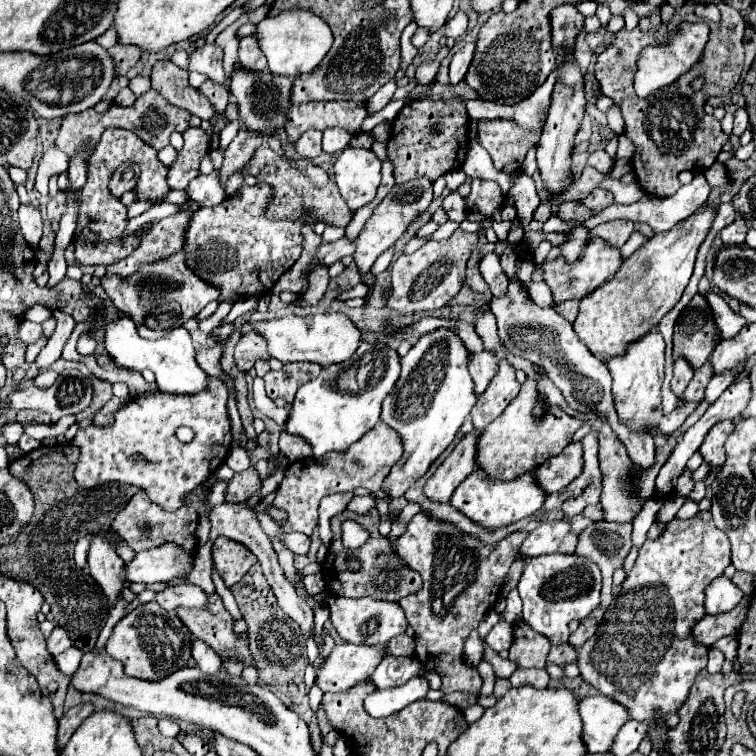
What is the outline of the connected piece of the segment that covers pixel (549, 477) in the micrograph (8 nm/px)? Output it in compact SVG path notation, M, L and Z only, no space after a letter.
M571 442L559 456L543 462L537 468L537 480L547 494L559 492L583 472L583 444Z

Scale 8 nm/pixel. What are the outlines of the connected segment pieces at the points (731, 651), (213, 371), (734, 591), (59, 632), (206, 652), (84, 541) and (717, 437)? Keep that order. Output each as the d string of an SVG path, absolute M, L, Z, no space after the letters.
M737 634L725 636L725 638L721 638L719 642L715 642L713 646L719 648L719 650L725 654L725 658L727 658L729 662L733 662L733 664L739 662L739 654L737 654Z
M217 344L217 346L213 346L213 348L199 350L199 352L197 352L197 362L199 362L199 366L201 366L209 376L220 378L228 383L231 376L228 376L228 374L223 371L222 367L219 366L221 348L223 348L223 344Z
M719 576L705 590L705 610L707 614L729 612L743 600L743 596L745 594L739 586L735 586L729 578Z
M54 628L51 636L47 638L47 650L53 656L59 656L61 652L65 652L71 646L71 640L67 636L67 632L63 632L63 628Z
M193 640L191 656L195 658L197 668L205 674L217 674L223 668L223 660L219 658L219 654L211 652L211 648L207 648L207 644L203 644L201 640Z
M87 534L87 536L79 538L75 544L75 564L79 568L85 568L85 564L87 564L87 552L89 552L91 540L93 540L93 534Z
M723 420L719 424L715 424L709 434L705 436L703 444L701 444L701 454L703 458L711 464L711 468L719 468L725 460L725 440L727 436L731 436L731 432L735 430L735 422L733 420Z

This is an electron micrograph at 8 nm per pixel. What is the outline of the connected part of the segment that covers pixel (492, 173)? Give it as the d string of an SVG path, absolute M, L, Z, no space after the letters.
M473 140L469 144L469 152L467 152L467 158L465 158L461 170L465 174L469 174L471 178L481 178L481 180L497 182L504 196L511 189L512 184L509 176L502 171L495 170L491 156L477 144L477 140Z

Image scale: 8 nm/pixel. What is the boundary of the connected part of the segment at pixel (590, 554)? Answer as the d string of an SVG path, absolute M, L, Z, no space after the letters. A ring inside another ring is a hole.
M593 522L579 534L579 544L575 548L577 556L593 560L603 572L603 592L601 606L611 602L611 576L623 566L627 552L631 550L631 524L615 522Z

